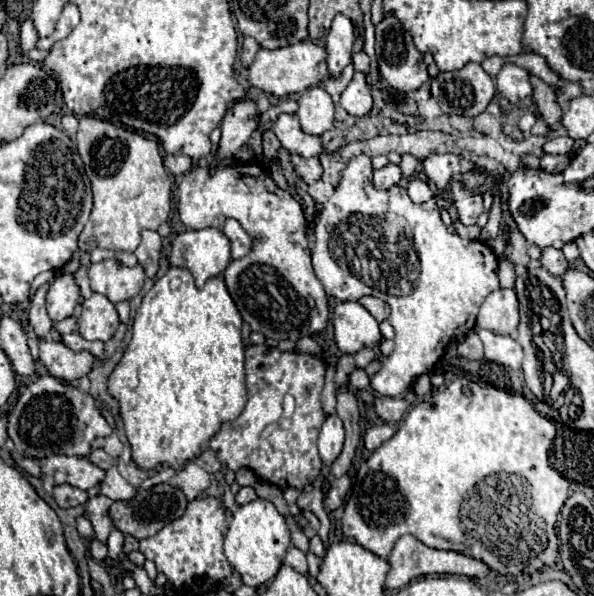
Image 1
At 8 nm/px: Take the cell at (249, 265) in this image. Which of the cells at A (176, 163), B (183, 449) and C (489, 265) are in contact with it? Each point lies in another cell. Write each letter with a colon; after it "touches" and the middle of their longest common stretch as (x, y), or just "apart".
A: touches (187, 172)
B: touches (231, 298)
C: touches (316, 275)

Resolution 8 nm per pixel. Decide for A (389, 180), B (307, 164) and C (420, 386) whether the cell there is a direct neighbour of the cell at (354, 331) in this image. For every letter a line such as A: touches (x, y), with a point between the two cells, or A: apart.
A: apart
B: apart
C: apart

